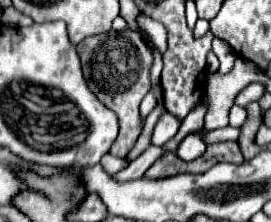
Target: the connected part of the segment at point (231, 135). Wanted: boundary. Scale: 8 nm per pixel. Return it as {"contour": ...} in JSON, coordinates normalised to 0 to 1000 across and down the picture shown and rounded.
{"contour":[[[838,568],[797,586],[764,586],[749,577],[716,599],[734,599],[749,617],[756,644],[775,653],[815,635],[871,635],[886,613],[886,577],[867,577],[856,568]]]}

